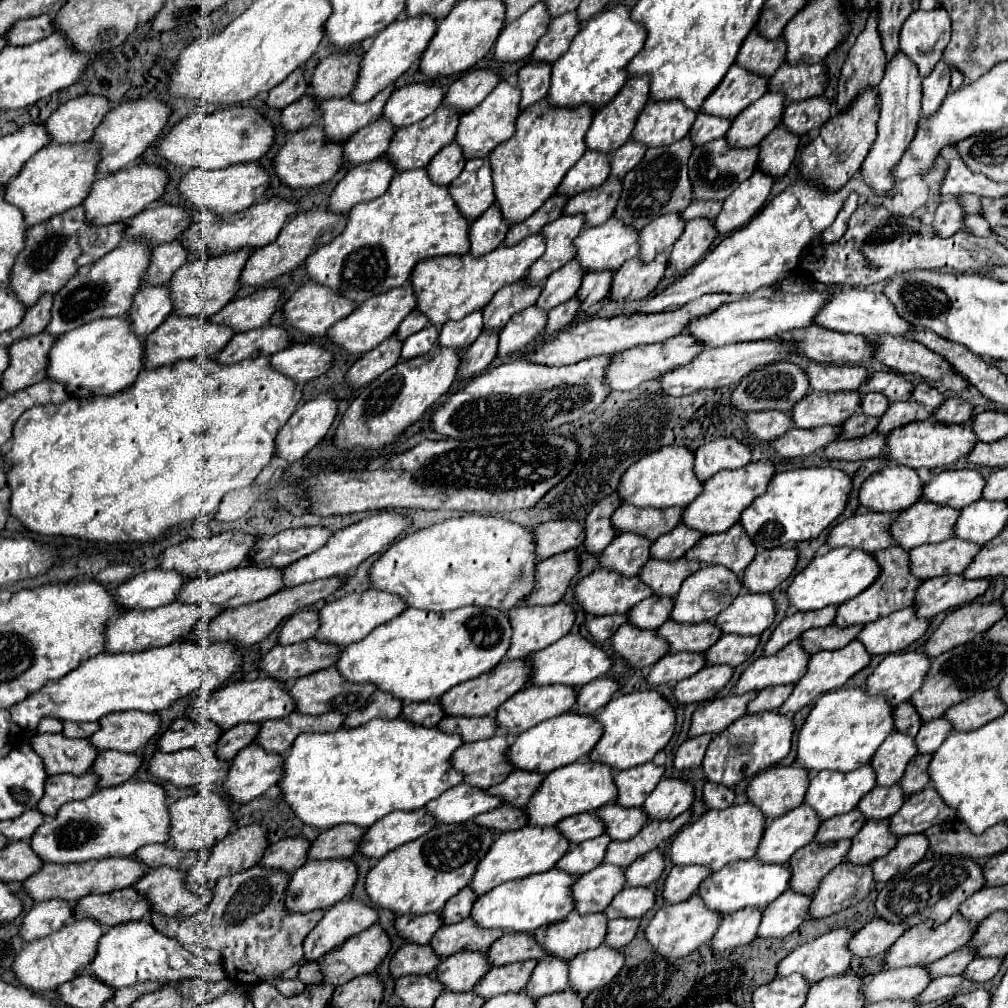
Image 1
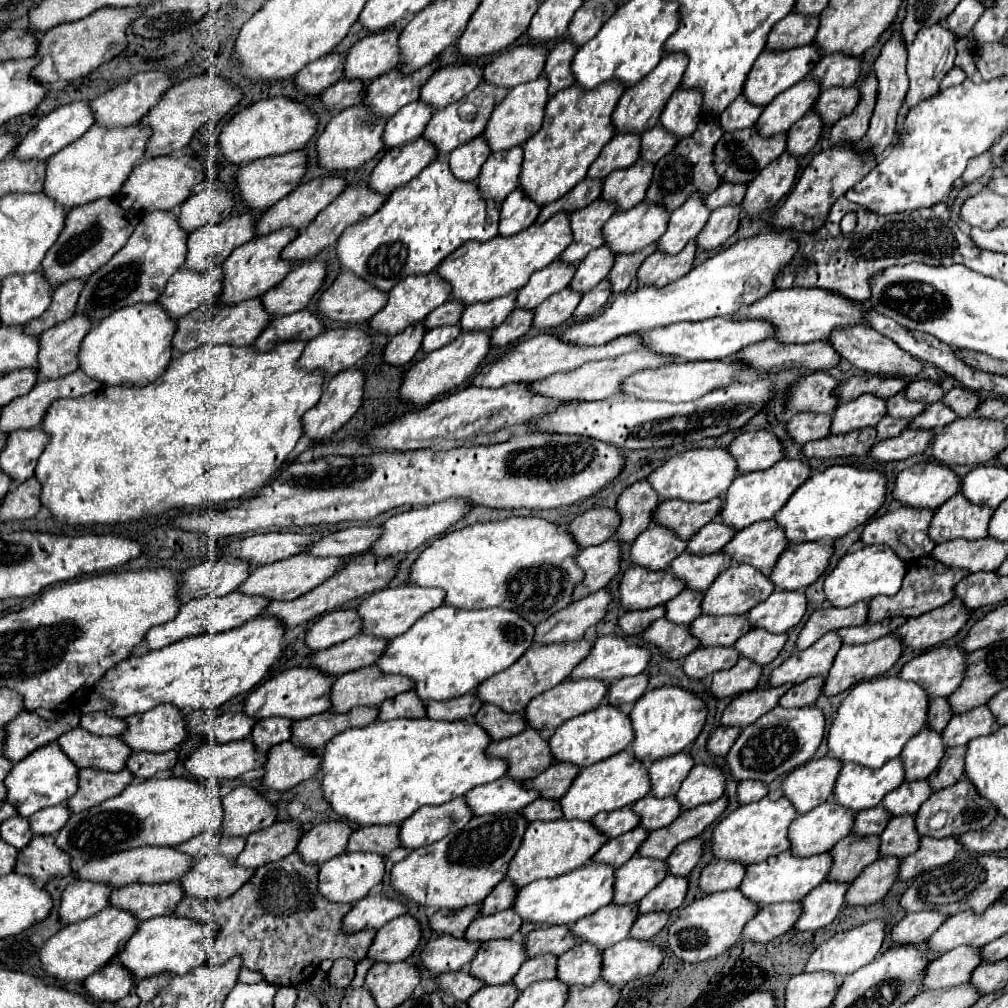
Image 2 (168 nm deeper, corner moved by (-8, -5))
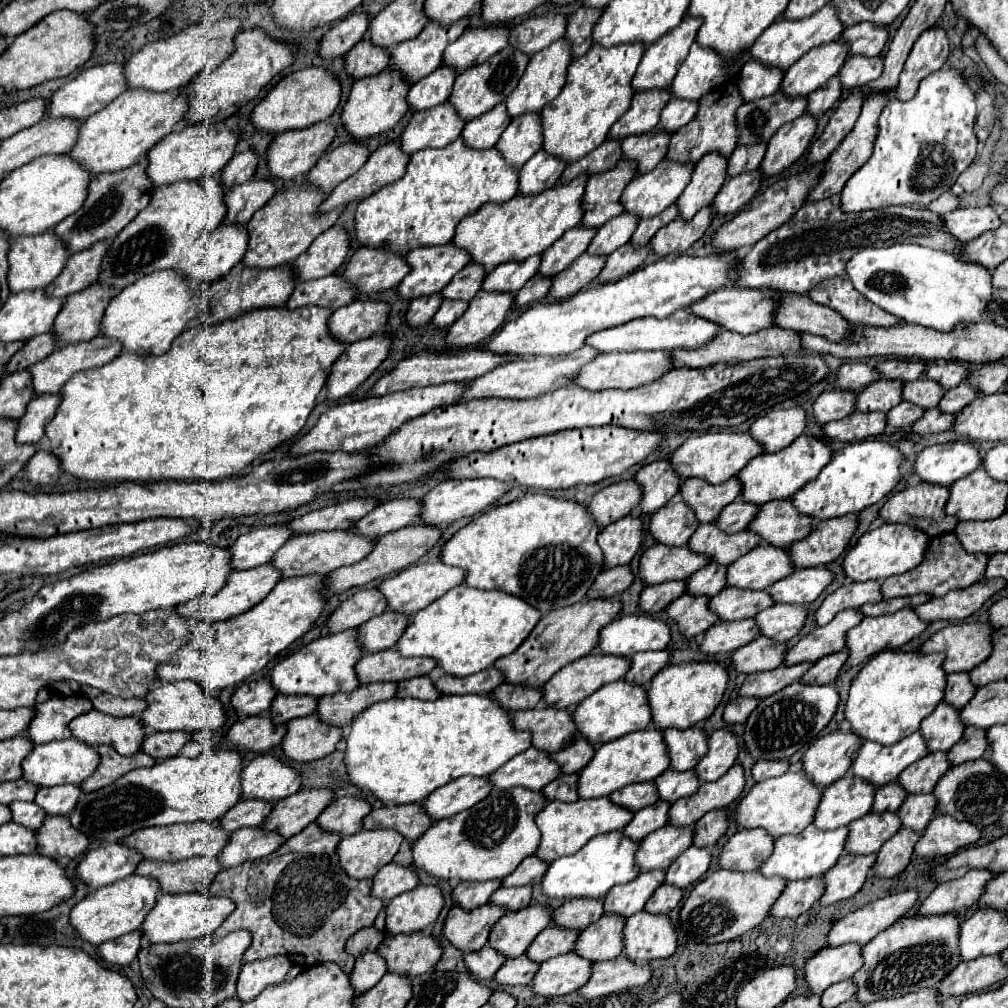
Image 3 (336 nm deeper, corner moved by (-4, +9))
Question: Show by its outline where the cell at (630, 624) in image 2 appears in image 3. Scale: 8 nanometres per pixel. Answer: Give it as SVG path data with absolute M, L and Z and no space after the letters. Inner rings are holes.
M668 581L668 583L660 583L660 585L650 585L644 587L642 595L640 595L640 609L642 613L656 613L662 611L668 603L672 603L676 597L680 597L684 593L684 583L682 581Z

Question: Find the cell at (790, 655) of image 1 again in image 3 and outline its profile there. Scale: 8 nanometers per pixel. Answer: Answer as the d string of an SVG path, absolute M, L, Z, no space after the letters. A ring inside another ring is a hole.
M858 609L840 611L828 625L816 627L812 633L804 635L784 657L784 665L796 665L804 661L818 661L824 655L832 655L844 649L844 633L856 627L864 617Z

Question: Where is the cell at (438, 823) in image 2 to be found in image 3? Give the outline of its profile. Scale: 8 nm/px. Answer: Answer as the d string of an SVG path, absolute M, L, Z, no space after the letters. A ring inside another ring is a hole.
M460 777L442 785L422 803L422 809L428 813L432 821L440 821L444 817L452 817L460 811L470 809L478 801L482 801L490 793L490 785L486 777Z

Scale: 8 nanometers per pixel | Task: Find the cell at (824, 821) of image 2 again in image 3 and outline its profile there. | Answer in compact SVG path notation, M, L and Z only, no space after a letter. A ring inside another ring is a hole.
M844 775L822 791L812 825L826 831L844 827L850 821L864 817L872 807L874 791L876 789L872 789L872 785L864 785L864 781L852 781L852 777Z

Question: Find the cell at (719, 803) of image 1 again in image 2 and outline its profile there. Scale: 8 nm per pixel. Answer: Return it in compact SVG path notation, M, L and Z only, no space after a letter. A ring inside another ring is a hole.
M740 781L740 785L738 785L738 801L742 805L760 801L766 795L768 795L768 785L764 785L760 781Z

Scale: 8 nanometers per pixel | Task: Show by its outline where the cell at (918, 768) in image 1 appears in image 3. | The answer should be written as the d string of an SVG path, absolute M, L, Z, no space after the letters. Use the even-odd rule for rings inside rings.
M966 727L964 737L946 753L950 765L960 765L966 761L980 759L984 755L986 741L984 741L984 729L976 727Z

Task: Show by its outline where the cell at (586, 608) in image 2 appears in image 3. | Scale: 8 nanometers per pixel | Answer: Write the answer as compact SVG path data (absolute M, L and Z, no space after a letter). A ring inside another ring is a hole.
M628 565L606 569L606 571L602 571L594 579L594 583L590 585L586 597L588 599L598 599L598 597L602 597L602 599L606 597L608 599L608 597L614 597L616 593L620 595L624 589L630 587L632 579L634 579L634 575L632 575L632 571L630 571Z

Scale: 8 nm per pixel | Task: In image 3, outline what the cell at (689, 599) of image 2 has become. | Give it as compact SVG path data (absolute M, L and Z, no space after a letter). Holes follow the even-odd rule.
M708 565L698 569L692 577L686 579L686 591L692 597L714 597L724 589L724 569L722 565Z

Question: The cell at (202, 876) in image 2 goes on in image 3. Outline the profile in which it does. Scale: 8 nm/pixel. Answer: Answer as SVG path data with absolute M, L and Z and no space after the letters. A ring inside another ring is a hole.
M244 827L230 835L226 847L220 851L218 861L222 869L230 869L242 865L246 861L256 861L272 851L276 851L286 839L276 837L274 833L264 833L260 827Z

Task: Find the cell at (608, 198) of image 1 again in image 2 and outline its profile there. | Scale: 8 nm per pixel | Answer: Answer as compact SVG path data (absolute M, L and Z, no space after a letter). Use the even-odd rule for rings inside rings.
M642 159L636 161L632 167L612 171L606 177L602 197L616 201L618 211L632 209L640 201L644 201L644 191L648 191L648 183L652 181L654 163L644 163Z

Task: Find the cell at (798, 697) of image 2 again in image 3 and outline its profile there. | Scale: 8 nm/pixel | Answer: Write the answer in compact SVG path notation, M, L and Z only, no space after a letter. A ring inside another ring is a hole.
M838 651L838 653L834 653L834 655L826 655L826 657L818 659L818 661L804 673L804 677L800 677L800 683L804 683L804 685L830 685L830 683L836 679L840 667L844 665L846 653L848 653L848 651Z

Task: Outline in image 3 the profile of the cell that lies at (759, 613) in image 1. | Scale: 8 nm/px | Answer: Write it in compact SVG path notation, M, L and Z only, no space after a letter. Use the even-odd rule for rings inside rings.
M824 567L796 569L788 577L770 585L768 593L776 603L808 605L830 585L830 581L832 581L832 573Z

